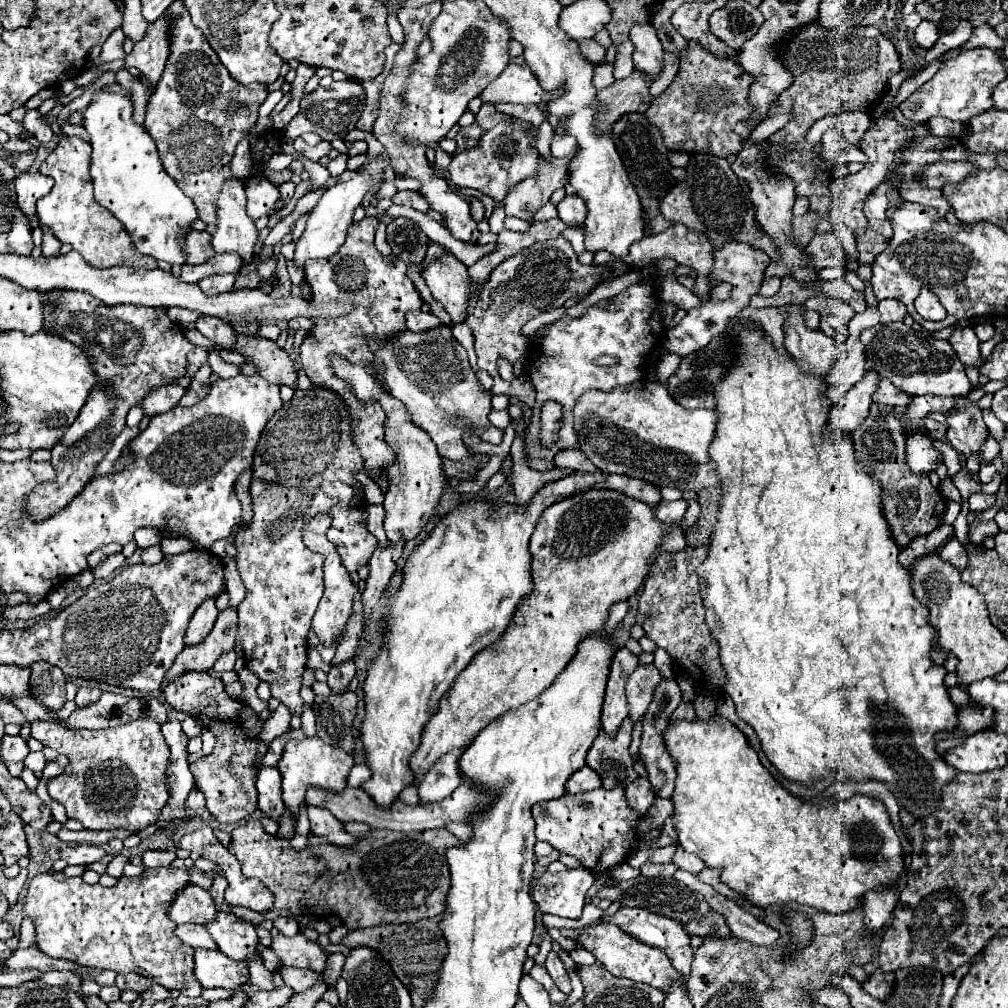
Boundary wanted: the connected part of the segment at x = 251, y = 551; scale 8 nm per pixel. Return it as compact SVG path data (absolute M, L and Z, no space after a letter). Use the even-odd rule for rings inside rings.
M253 479L251 485L249 485L249 491L251 491L251 499L253 499L253 519L249 521L249 525L241 527L241 529L235 533L235 547L237 547L237 557L235 557L235 561L237 561L237 571L239 571L239 575L241 575L241 579L243 579L245 587L247 587L247 597L245 597L245 601L243 601L243 603L239 605L239 609L237 609L237 611L239 611L239 627L237 627L235 643L237 643L237 647L243 649L247 667L249 667L261 681L267 681L267 683L271 685L271 695L273 695L275 699L279 699L283 705L287 705L287 707L291 709L293 715L301 715L301 713L303 713L303 707L305 707L305 701L301 699L299 691L301 691L301 677L303 677L303 671L305 671L305 667L307 667L307 631L309 631L309 627L311 627L311 619L313 619L315 609L317 609L317 605L319 605L321 593L324 593L324 559L321 555L317 555L317 553L311 553L311 551L303 545L303 541L301 541L301 529L303 529L305 521L309 521L309 517L315 517L315 515L319 515L319 513L329 513L335 521L332 519L332 524L327 531L327 538L337 547L337 553L339 553L339 557L341 557L341 563L343 563L343 565L347 567L347 571L351 571L351 573L357 571L357 569L361 569L361 567L365 567L365 565L369 563L373 551L377 549L377 539L367 531L367 525L365 525L365 511L363 511L365 503L359 505L359 507L351 507L351 501L353 501L353 497L357 495L357 489L355 489L353 485L343 483L343 481L323 483L323 485L317 487L317 489L285 489L285 487L281 487L281 485L273 485L273 483L261 481L261 479Z

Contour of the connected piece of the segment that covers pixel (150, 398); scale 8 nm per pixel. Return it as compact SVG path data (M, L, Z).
M169 385L169 387L157 387L153 389L145 399L143 399L143 409L145 415L159 415L177 405L177 401L185 395L185 389L179 385Z

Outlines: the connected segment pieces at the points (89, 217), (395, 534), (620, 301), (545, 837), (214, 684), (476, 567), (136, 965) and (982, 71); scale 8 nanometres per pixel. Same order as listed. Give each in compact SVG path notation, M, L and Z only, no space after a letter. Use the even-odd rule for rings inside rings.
M79 137L61 139L55 151L41 163L39 169L41 175L51 175L55 179L51 193L47 193L37 201L37 217L41 225L47 225L49 231L61 243L69 243L73 251L81 253L85 261L93 267L125 265L125 267L155 269L157 261L137 253L121 221L117 221L117 217L113 217L93 199L93 181L89 175L89 165L91 165L91 145Z
M333 357L333 365L335 365L335 373L339 377L345 377L351 381L357 397L361 397L363 401L379 399L385 413L387 413L385 435L387 435L389 445L393 445L397 449L399 463L387 469L387 473L393 477L393 481L391 481L391 489L385 493L385 503L383 503L385 521L383 521L383 525L385 525L385 533L387 533L389 543L415 539L421 533L421 529L427 525L431 515L435 513L435 507L439 505L439 501L445 493L445 487L447 487L447 477L443 473L443 465L441 465L441 457L437 453L437 447L423 429L413 425L405 405L401 401L397 401L391 393L385 393L373 379L369 379L369 375L363 371L363 367L347 365L347 361L343 357Z
M637 283L631 285L629 289L625 289L623 293L619 293L615 297L615 303L611 303L605 311L589 307L587 313L581 319L573 319L573 317L563 317L559 321L555 321L545 335L545 341L541 343L541 347L533 353L531 361L529 361L529 377L533 381L533 387L537 391L537 403L533 407L533 419L527 431L527 455L529 457L545 457L545 459L553 459L557 451L561 449L569 449L569 447L577 447L577 435L571 427L573 423L573 405L577 401L577 397L587 391L587 389L599 389L599 391L611 391L617 385L629 385L633 381L643 379L645 373L645 353L649 353L649 349L653 349L653 345L657 345L663 337L665 325L661 323L661 309L663 309L663 301L657 293L657 289L649 283ZM599 355L611 355L617 357L619 363L613 367L599 367L595 365L595 357ZM547 401L555 401L561 405L563 409L563 417L561 417L561 429L557 433L557 441L553 445L543 445L539 439L539 431L541 431L541 409Z
M595 789L587 793L565 793L559 799L543 801L533 807L533 819L537 823L537 841L547 841L561 853L575 857L585 869L593 873L605 873L623 863L639 841L653 841L661 835L661 829L641 833L639 825L645 819L635 813L625 801L625 789Z
M185 673L165 689L167 703L183 711L207 727L215 739L215 751L207 757L201 757L189 765L197 789L207 799L207 809L215 817L215 821L223 825L235 825L237 821L247 819L257 811L257 749L261 741L263 721L259 715L245 703L233 701L225 693L225 683L217 677L209 677L209 673Z
M601 471L595 473L569 473L567 477L547 483L533 495L525 505L492 503L473 499L451 509L433 529L429 539L415 547L411 557L403 567L403 583L395 595L395 603L389 611L389 633L387 643L379 657L371 663L365 679L365 719L361 725L361 741L367 751L367 763L373 777L363 783L363 789L377 801L377 805L389 807L397 795L413 783L413 773L409 769L409 757L417 751L421 743L421 733L425 723L435 715L439 699L451 687L453 679L469 665L475 653L499 641L501 633L507 629L517 603L529 593L531 585L531 553L529 539L533 535L539 515L553 503L571 497L579 491L593 489L600 483L600 489L619 491L637 501L645 501L651 509L661 503L661 493L647 481L627 479L626 475L608 475Z
M157 867L147 869L145 877L121 877L115 887L101 887L99 883L87 885L81 877L69 877L65 881L55 881L53 875L41 873L31 879L25 897L23 911L33 919L37 931L37 947L53 959L69 959L89 969L111 969L115 973L137 973L153 979L153 982L177 989L187 997L199 997L203 993L201 983L193 973L193 947L185 945L175 935L175 923L167 917L167 909L187 885L191 877L183 867Z
M977 47L977 49L963 49L957 57L951 57L943 63L943 67L933 75L931 81L927 81L923 87L919 87L907 101L899 105L903 107L903 115L915 123L927 123L931 117L949 117L953 121L969 121L969 117L975 117L977 113L983 113L985 109L993 107L991 93L1007 77L1007 69L1001 61L1001 53L997 49L987 49L987 47Z

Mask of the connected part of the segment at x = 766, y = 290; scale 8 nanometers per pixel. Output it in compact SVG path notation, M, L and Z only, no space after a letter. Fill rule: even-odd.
M767 277L765 281L763 281L763 285L761 285L761 295L775 295L777 291L779 291L779 287L781 287L781 279L779 277Z

